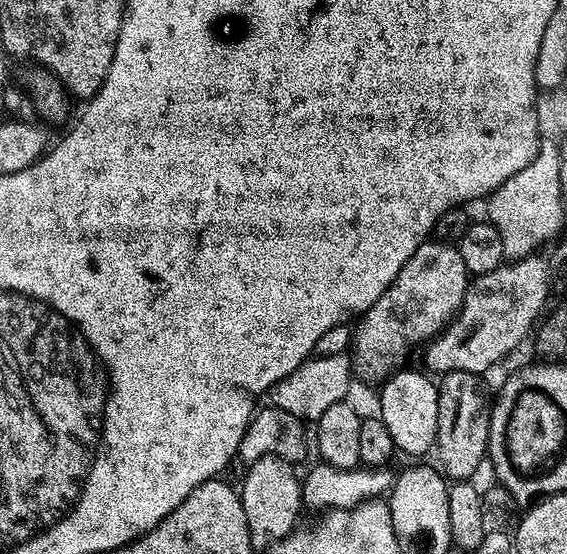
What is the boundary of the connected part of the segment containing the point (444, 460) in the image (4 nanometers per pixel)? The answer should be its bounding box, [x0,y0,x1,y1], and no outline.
[435,372,491,480]

